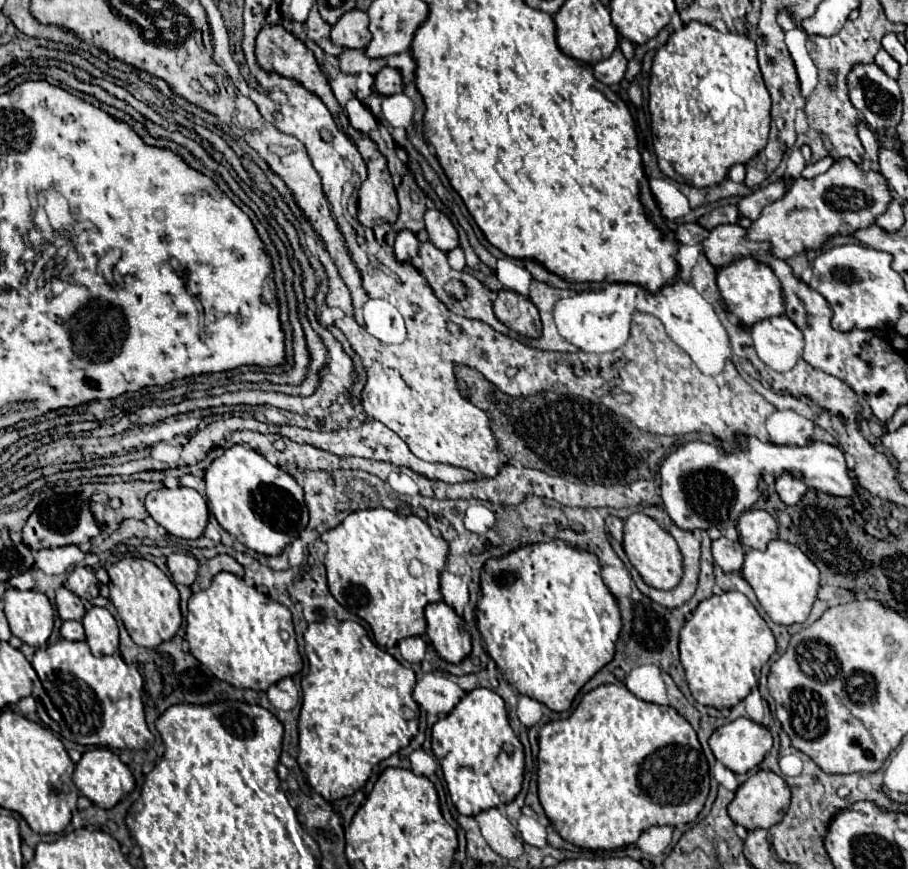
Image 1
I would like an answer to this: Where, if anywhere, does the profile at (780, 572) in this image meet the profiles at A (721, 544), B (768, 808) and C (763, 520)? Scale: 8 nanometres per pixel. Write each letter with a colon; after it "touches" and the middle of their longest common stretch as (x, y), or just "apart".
A: touches (743, 560)
B: apart
C: touches (761, 550)

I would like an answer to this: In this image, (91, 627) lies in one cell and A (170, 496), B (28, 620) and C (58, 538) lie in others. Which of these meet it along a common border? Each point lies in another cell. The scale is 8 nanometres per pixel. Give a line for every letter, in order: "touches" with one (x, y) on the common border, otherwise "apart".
A: apart
B: apart
C: apart

